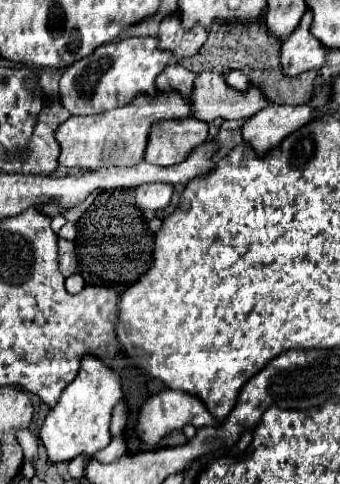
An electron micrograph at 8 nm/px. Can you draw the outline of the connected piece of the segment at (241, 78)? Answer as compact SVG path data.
M227 72L225 74L225 82L237 90L245 90L249 86L249 78L241 72Z

